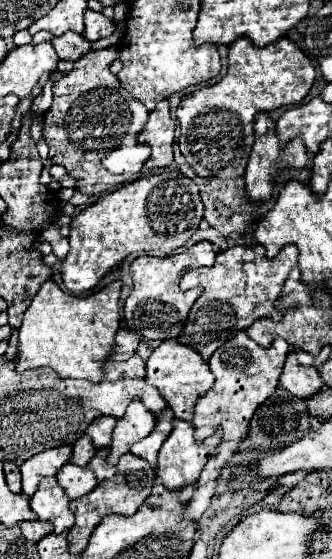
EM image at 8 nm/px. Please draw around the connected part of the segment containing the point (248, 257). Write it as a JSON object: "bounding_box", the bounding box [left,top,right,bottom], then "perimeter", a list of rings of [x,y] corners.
{"bounding_box":[177,244,299,361],"perimeter":[[[259,244],[235,245],[227,251],[221,251],[213,267],[199,267],[187,271],[181,279],[181,285],[199,285],[203,287],[203,295],[191,307],[185,327],[179,333],[177,341],[195,349],[207,361],[213,351],[217,351],[237,331],[251,327],[261,317],[279,317],[275,301],[281,295],[289,271],[297,267],[297,257],[299,249],[295,245],[287,245],[273,259],[267,259],[265,248]]]}

